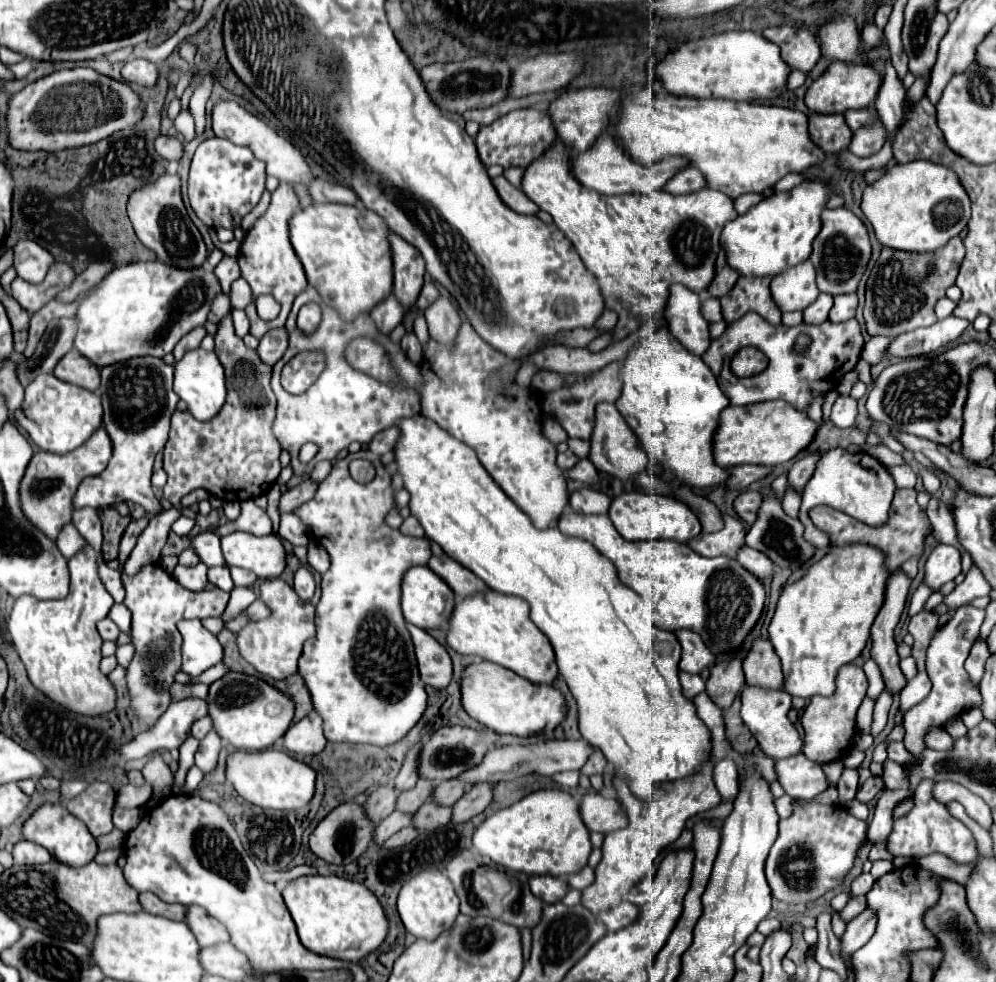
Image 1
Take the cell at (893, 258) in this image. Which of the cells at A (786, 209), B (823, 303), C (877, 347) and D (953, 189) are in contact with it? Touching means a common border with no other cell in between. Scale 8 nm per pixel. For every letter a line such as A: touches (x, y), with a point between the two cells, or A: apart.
A: apart
B: apart
C: touches (880, 335)
D: touches (920, 252)

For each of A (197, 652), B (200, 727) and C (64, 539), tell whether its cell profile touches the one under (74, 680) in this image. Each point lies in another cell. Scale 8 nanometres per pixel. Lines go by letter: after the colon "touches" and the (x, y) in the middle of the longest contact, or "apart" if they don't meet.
A: apart
B: apart
C: touches (78, 552)

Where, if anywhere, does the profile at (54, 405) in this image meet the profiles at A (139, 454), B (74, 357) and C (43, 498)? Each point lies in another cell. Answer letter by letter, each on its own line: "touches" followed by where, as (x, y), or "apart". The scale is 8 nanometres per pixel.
A: touches (101, 406)
B: touches (73, 383)
C: touches (69, 451)

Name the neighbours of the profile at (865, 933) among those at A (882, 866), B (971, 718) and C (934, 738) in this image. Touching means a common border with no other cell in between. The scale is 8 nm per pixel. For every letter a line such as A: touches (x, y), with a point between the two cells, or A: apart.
A: apart
B: apart
C: apart

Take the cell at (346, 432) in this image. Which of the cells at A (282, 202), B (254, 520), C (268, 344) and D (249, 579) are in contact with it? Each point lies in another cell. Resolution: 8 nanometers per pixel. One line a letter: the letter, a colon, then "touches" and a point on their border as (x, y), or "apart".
A: touches (292, 305)
B: apart
C: touches (287, 345)
D: apart

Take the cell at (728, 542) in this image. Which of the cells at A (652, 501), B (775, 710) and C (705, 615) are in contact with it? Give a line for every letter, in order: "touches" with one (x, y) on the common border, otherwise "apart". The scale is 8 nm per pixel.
A: touches (692, 537)
B: apart
C: touches (708, 556)

